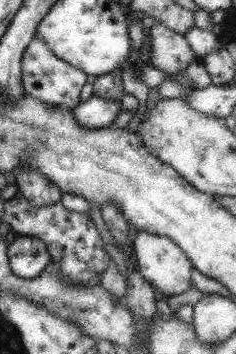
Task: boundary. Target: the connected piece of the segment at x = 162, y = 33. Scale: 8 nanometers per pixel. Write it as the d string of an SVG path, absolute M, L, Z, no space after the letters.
M163 25L149 27L147 39L150 57L147 63L167 75L182 73L187 65L197 60L185 38Z

